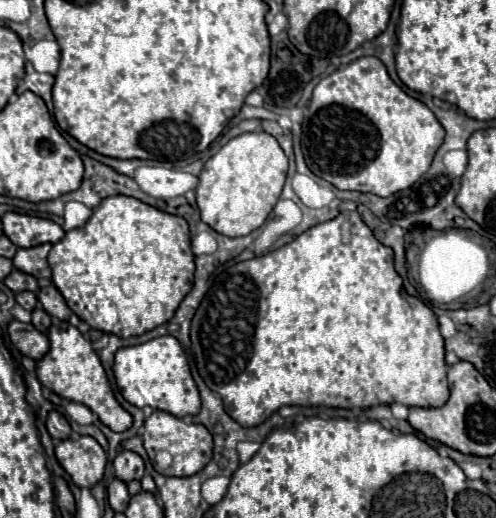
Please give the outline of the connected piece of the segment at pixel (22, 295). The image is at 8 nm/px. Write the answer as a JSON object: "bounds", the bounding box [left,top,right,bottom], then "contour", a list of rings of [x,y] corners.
{"bounds":[16,290,38,312],"contour":[[[28,290],[18,292],[18,294],[16,294],[16,302],[18,302],[22,308],[26,308],[28,312],[32,312],[32,310],[36,308],[36,304],[38,304],[36,294],[34,294],[34,292],[28,292]]]}

